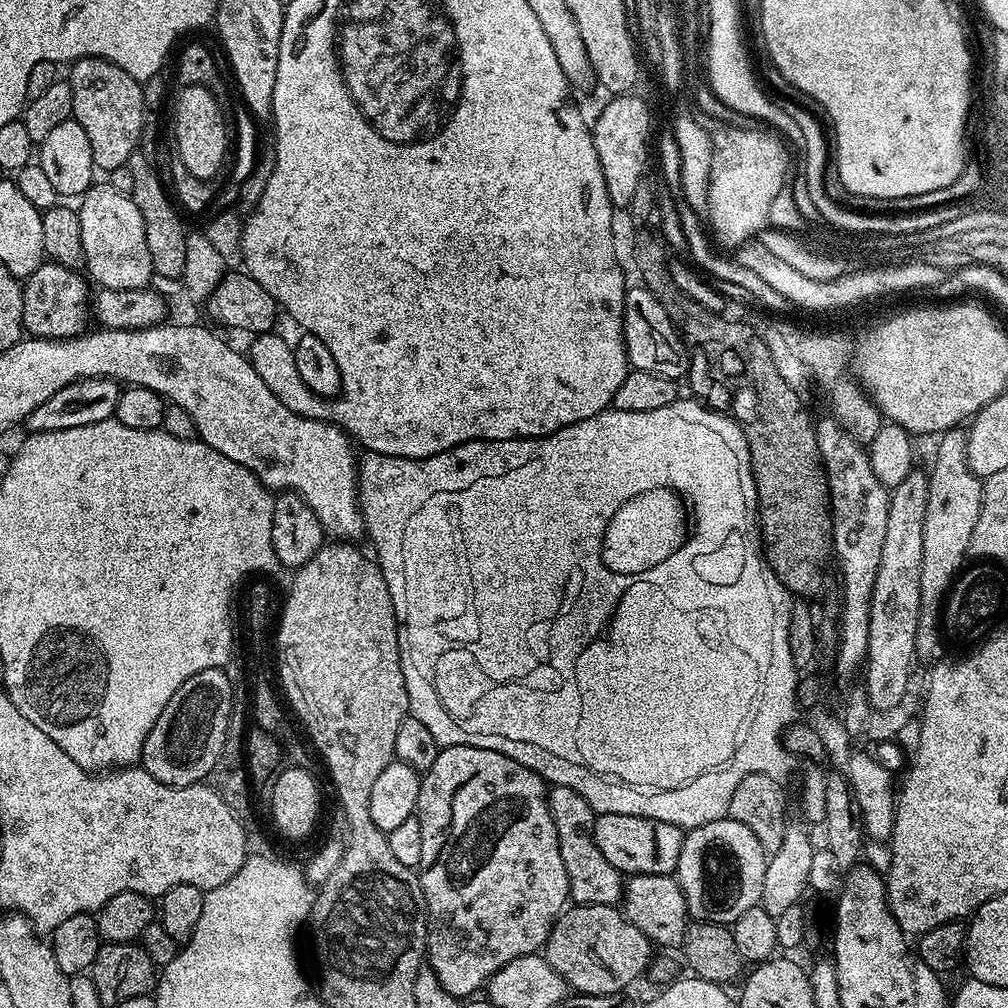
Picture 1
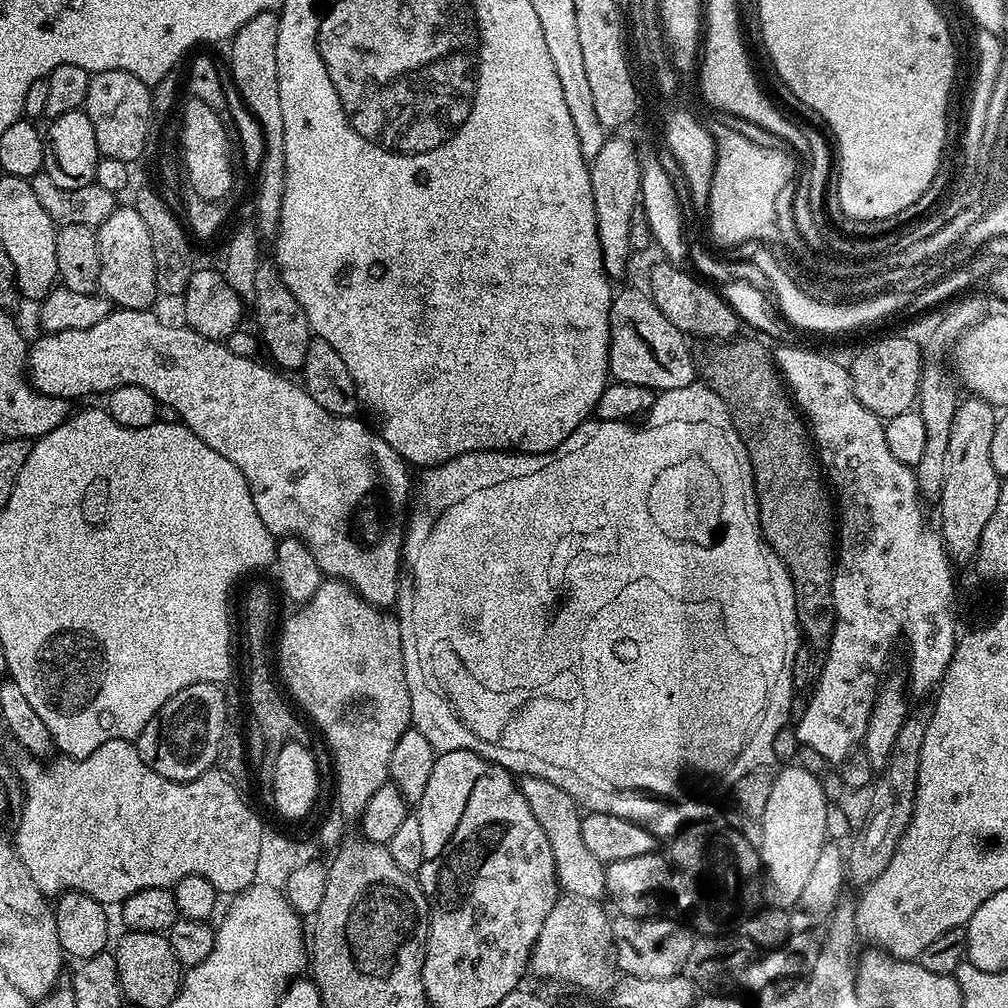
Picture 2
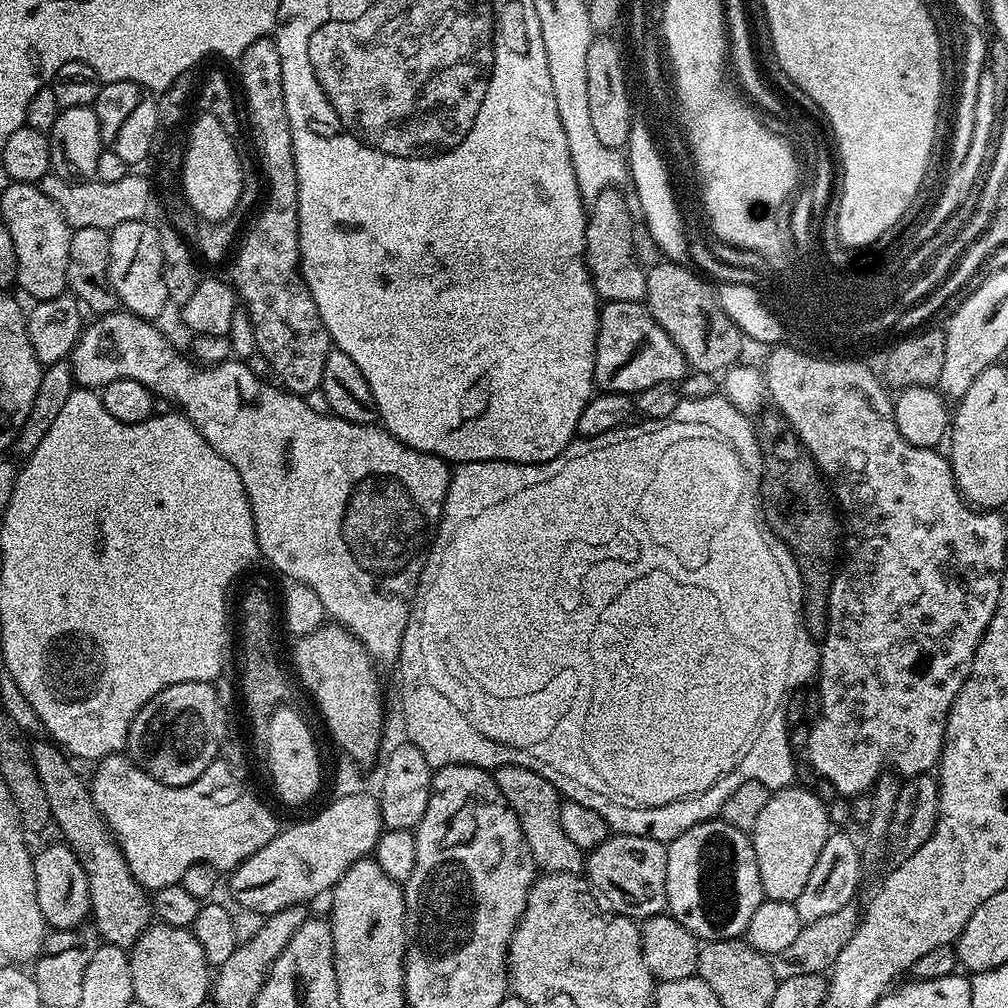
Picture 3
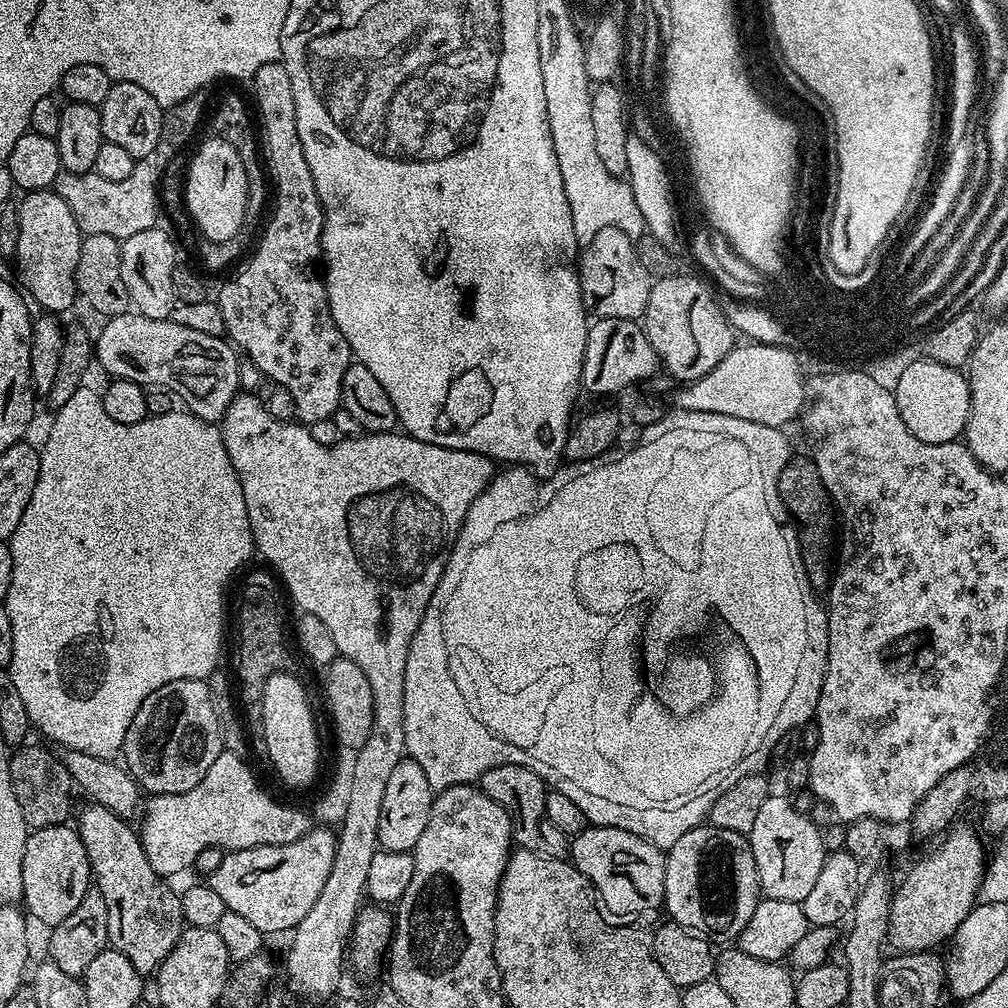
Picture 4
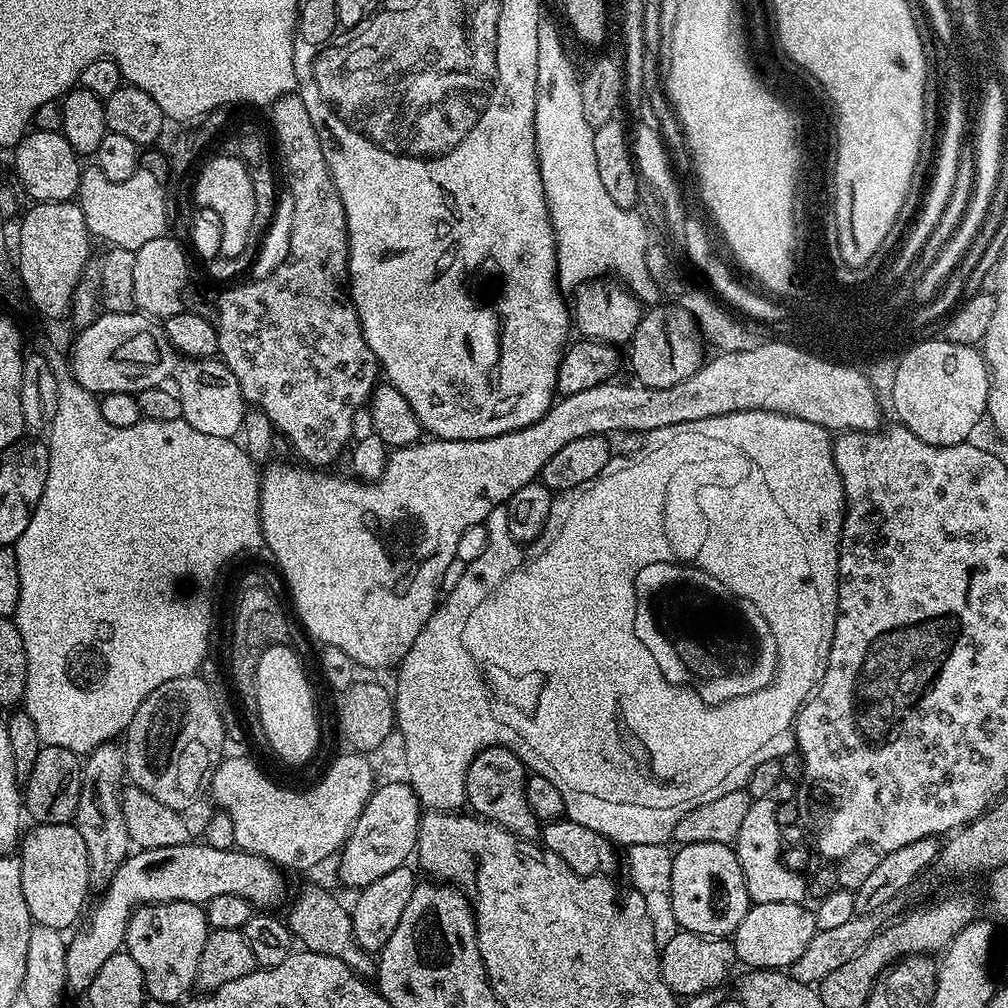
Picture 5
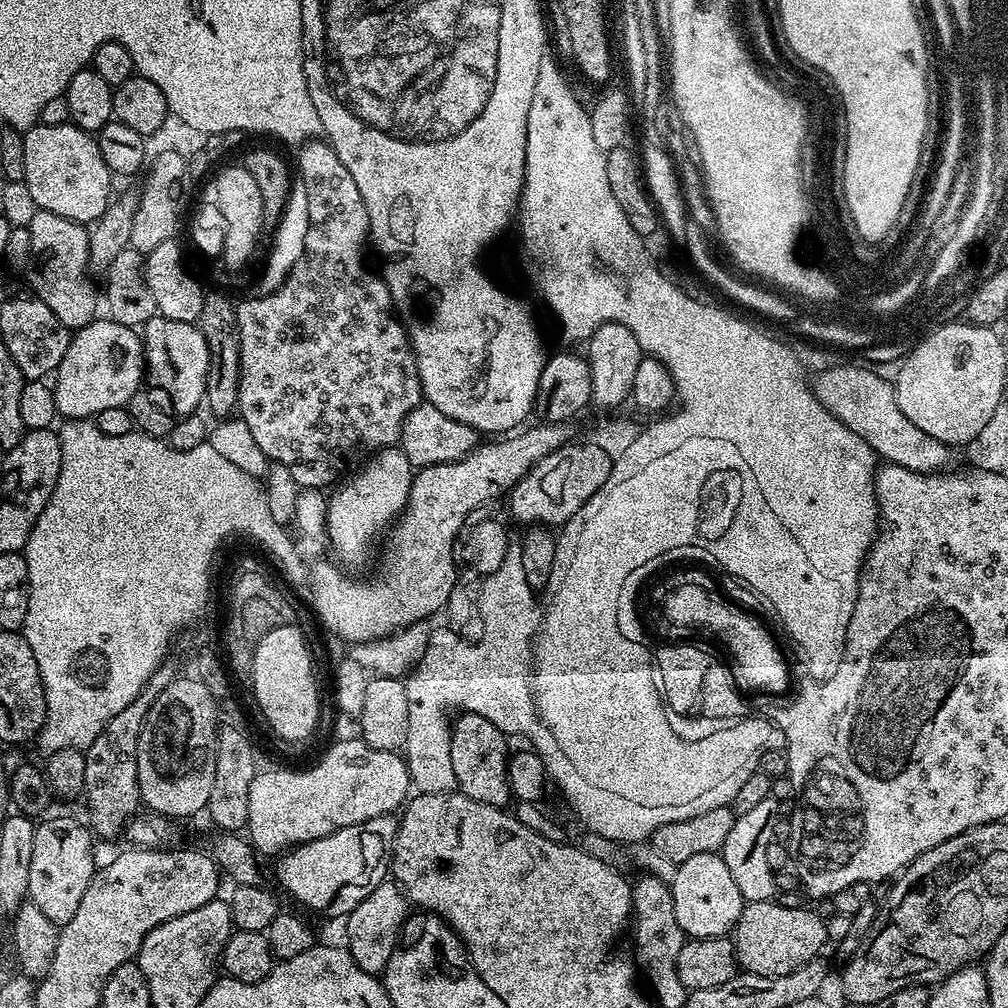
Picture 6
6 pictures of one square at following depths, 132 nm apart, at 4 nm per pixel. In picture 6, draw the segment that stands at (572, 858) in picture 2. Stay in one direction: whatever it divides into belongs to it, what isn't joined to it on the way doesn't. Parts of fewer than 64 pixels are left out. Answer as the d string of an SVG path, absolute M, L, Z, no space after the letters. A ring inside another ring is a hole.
M473 712L459 713L452 721L452 737L450 738L450 766L454 766L454 778L457 789L466 798L474 798L474 802L482 802L486 806L504 808L507 800L513 799L508 781L508 758L510 755L509 737L494 722L482 718Z

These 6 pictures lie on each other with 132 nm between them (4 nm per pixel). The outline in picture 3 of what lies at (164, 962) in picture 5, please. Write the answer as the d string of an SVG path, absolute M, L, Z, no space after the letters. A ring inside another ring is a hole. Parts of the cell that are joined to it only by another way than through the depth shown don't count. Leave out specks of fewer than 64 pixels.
M33 739L30 747L34 770L38 770L38 779L42 781L46 798L50 801L51 823L60 827L60 832L64 835L61 836L63 843L76 853L88 875L92 903L90 916L93 921L96 919L94 927L103 943L117 944L125 950L131 949L137 938L153 923L153 901L134 878L134 874L130 874L124 852L116 843L104 816L96 808L91 787L76 773L77 765L51 739Z

